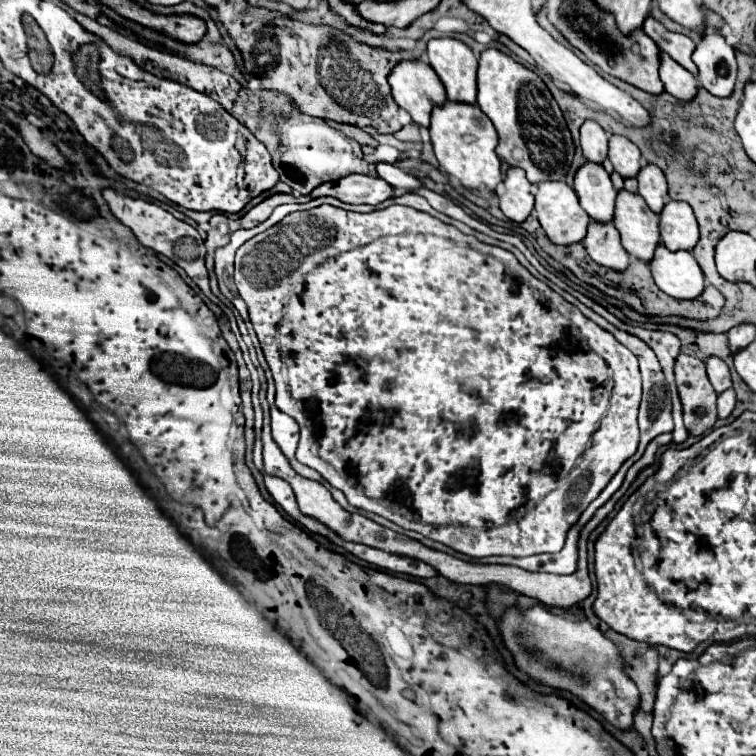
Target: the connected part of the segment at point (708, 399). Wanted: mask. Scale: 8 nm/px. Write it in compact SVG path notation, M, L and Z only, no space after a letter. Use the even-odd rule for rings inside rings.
M681 353L675 363L675 377L687 431L691 435L707 433L717 421L717 395L707 379L705 363Z

